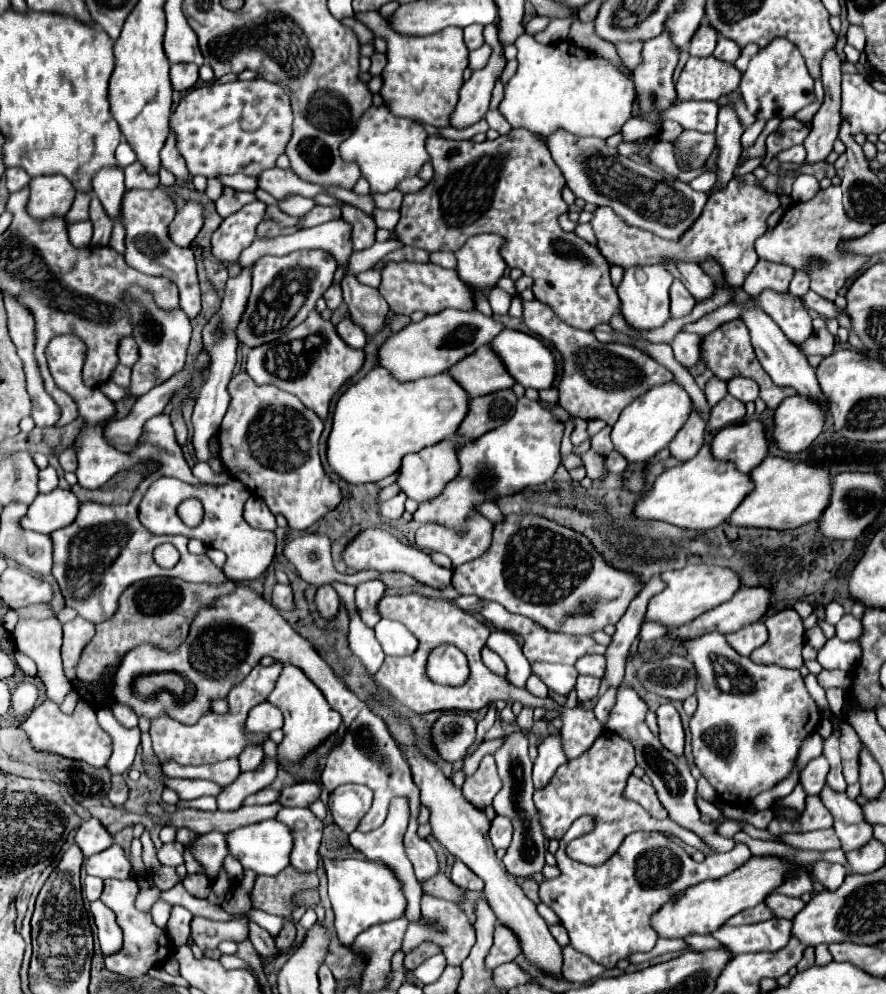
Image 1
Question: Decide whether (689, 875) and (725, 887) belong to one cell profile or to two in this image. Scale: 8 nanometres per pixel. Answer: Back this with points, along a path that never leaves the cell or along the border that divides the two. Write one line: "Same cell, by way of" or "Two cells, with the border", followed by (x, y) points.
Two cells, with the border (652, 915), (668, 900), (673, 899), (678, 892), (706, 880), (719, 880), (742, 866), (753, 855)

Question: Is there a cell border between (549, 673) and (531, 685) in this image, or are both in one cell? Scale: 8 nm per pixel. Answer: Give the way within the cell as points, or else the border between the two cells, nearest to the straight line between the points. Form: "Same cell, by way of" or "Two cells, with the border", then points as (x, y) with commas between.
Two cells, with the border (533, 673), (537, 674), (540, 677), (540, 680), (542, 680), (542, 682), (549, 688), (550, 694)

